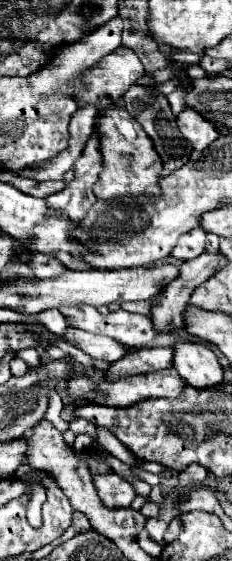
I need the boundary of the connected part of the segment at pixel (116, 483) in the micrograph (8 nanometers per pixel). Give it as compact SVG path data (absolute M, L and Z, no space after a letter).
M100 474L100 476L94 476L92 482L96 484L96 490L102 502L106 502L106 506L110 508L116 508L116 506L128 508L136 498L136 490L132 488L132 484L118 474Z

